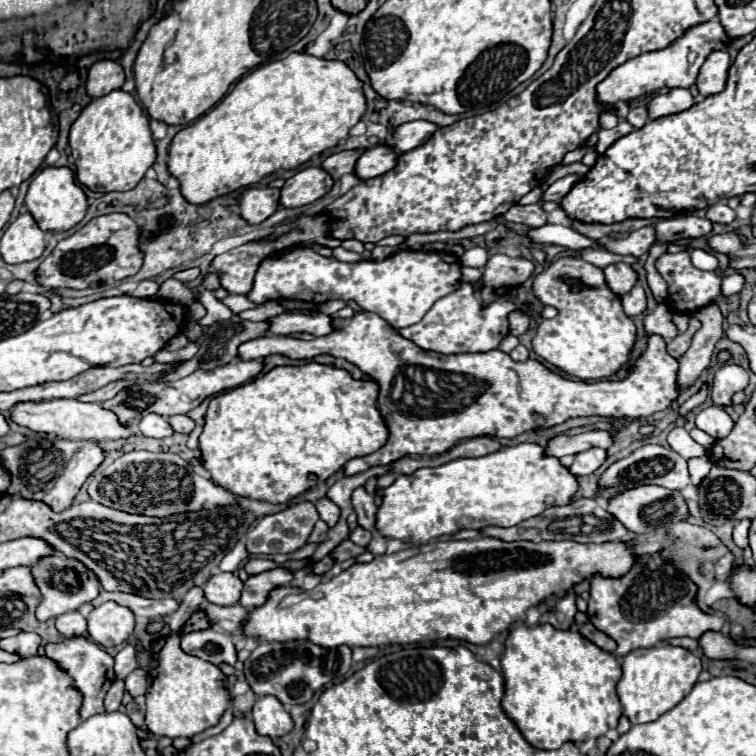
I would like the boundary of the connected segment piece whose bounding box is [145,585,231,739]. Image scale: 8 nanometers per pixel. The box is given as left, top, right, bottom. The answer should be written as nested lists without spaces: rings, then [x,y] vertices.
[[[203,585],[191,587],[187,595],[183,597],[183,605],[179,611],[169,615],[169,629],[167,629],[167,643],[159,653],[159,663],[155,669],[149,671],[149,685],[147,685],[147,717],[145,723],[153,735],[177,739],[177,737],[193,737],[203,733],[209,727],[215,727],[223,713],[231,707],[231,695],[229,695],[229,683],[225,675],[219,671],[219,667],[187,655],[179,647],[181,627],[189,619],[189,615],[199,607],[203,601]]]

